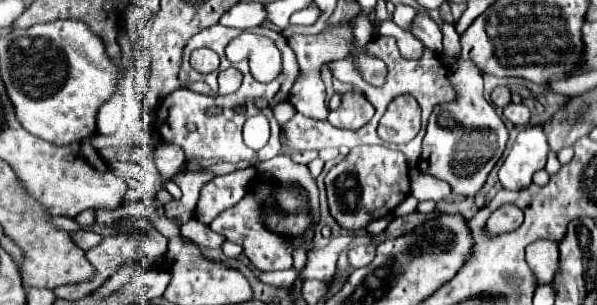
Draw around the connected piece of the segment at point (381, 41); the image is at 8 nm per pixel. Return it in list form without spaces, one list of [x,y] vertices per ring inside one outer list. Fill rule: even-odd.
[[[378,37],[378,39],[374,39],[374,41],[370,43],[370,47],[374,47],[374,49],[368,49],[368,51],[372,51],[376,57],[382,57],[382,61],[390,61],[390,79],[386,81],[386,87],[380,87],[380,89],[378,89],[378,87],[366,85],[366,83],[364,83],[362,79],[358,79],[358,75],[356,75],[356,87],[358,87],[358,91],[362,91],[362,93],[366,95],[366,99],[370,99],[370,103],[372,103],[374,109],[376,109],[376,115],[374,115],[372,121],[366,125],[368,135],[372,137],[372,135],[376,133],[378,117],[384,115],[388,103],[390,103],[394,97],[402,95],[402,93],[412,93],[412,95],[418,99],[418,104],[422,110],[421,124],[422,133],[424,133],[426,123],[428,123],[428,115],[432,113],[434,105],[446,103],[446,101],[454,101],[454,99],[456,99],[454,87],[450,87],[450,81],[448,81],[446,63],[442,63],[440,57],[438,57],[434,51],[426,49],[426,47],[424,47],[424,53],[422,53],[420,59],[404,59],[404,57],[400,55],[398,47],[396,47],[396,39],[394,39],[394,37]]]

